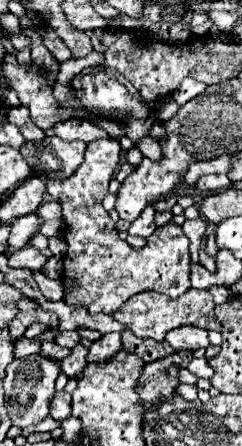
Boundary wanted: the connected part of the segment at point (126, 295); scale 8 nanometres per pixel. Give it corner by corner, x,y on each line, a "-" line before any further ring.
95,140
87,144
85,160
71,178
47,182
47,192
63,208
63,240
67,242
67,252
63,256
65,302
73,306
83,304
91,314
113,314
125,300
129,300
137,292
155,290
177,298
191,286
189,238
183,234
181,226
173,222
159,226
147,238
149,244
139,250
119,238
115,222
109,218
107,210
101,204
105,194
109,192
109,180
117,170
119,152
121,146
117,140

